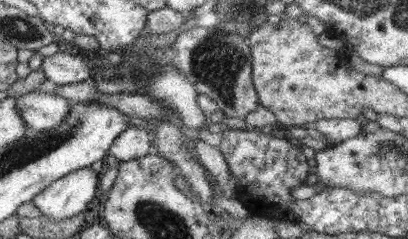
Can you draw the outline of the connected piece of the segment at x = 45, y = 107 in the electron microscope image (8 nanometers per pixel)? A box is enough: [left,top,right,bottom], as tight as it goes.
[16,82,71,132]

